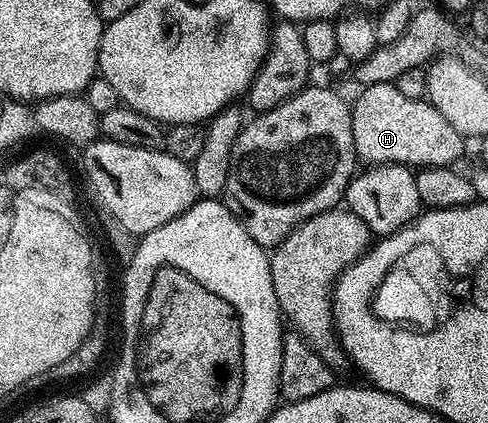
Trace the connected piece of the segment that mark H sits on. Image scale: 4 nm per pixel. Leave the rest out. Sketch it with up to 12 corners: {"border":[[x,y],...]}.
{"border":[[371,84],[352,101],[358,161],[456,165],[466,137],[428,99]]}

